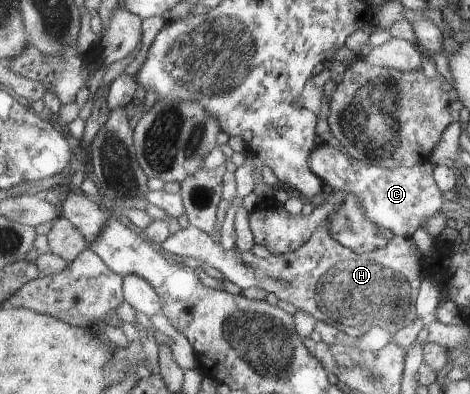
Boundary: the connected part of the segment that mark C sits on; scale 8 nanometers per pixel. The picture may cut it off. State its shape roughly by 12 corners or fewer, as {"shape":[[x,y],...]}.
{"shape":[[317,145],[311,170],[412,238],[445,209],[429,162],[387,169]]}

